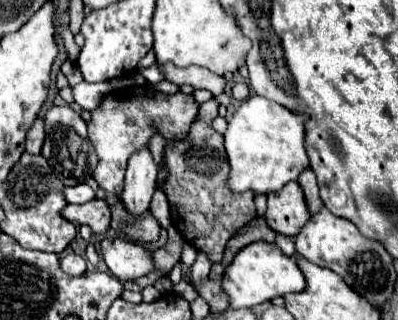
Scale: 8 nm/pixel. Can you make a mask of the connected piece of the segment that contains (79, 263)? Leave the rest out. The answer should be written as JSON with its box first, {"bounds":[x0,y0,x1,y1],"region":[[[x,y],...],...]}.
{"bounds":[61,254,85,276],"region":[[[67,254],[67,256],[63,256],[63,260],[61,260],[61,270],[65,272],[65,274],[71,274],[71,276],[81,276],[81,274],[85,274],[85,260],[79,256],[79,254]]]}

